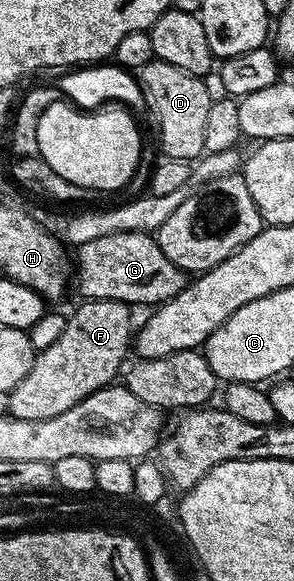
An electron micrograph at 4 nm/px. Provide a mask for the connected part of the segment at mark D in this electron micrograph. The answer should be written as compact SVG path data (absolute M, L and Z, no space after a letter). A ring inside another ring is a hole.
M155 58L137 71L136 79L146 102L145 109L158 125L163 155L167 159L197 160L204 153L204 127L208 124L208 108L212 93L203 79L192 72L184 72L173 64Z

